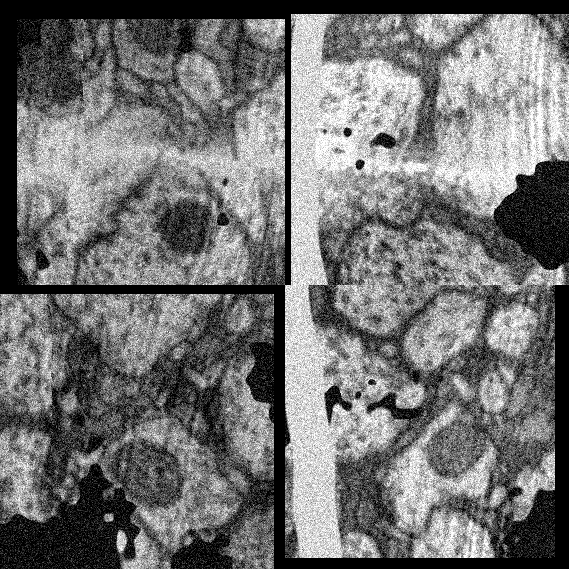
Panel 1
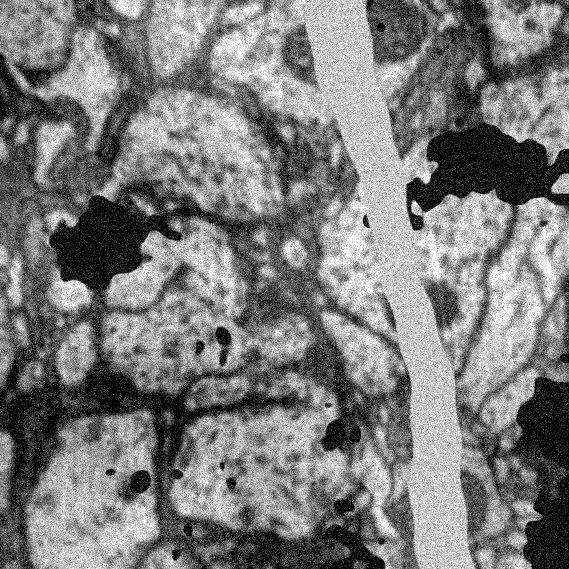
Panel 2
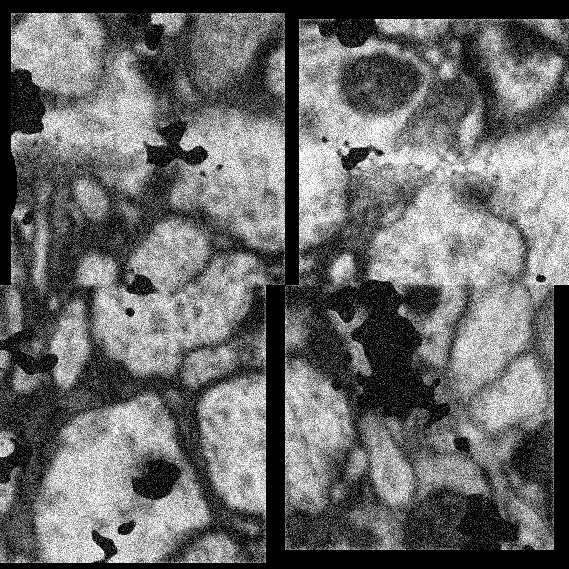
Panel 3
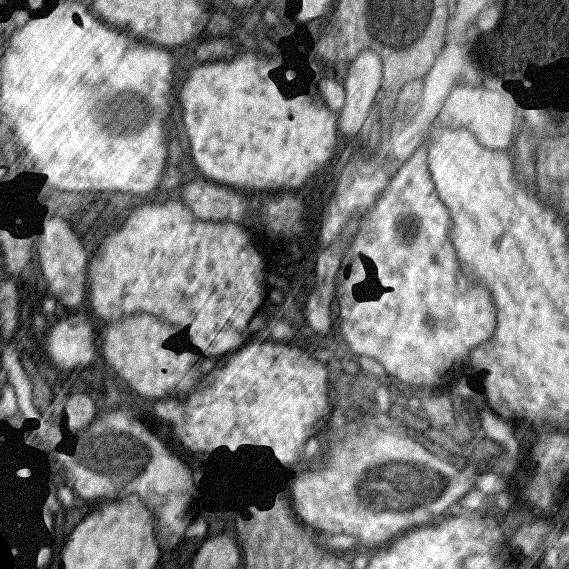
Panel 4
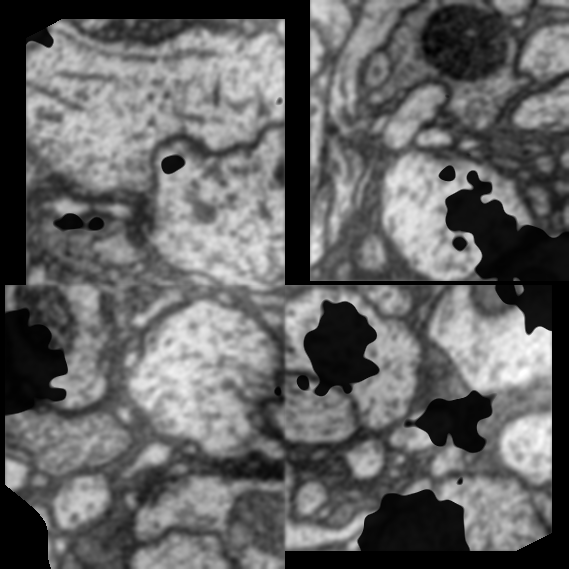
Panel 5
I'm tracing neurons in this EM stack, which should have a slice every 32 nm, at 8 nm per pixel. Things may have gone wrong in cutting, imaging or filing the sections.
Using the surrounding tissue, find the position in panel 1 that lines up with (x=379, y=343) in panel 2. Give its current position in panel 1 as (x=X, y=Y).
(x=224, y=193)

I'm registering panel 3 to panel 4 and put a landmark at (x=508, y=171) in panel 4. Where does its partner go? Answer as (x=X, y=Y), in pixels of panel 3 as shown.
(x=530, y=329)

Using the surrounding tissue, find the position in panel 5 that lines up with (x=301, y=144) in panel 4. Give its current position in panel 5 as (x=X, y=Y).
(x=409, y=192)

